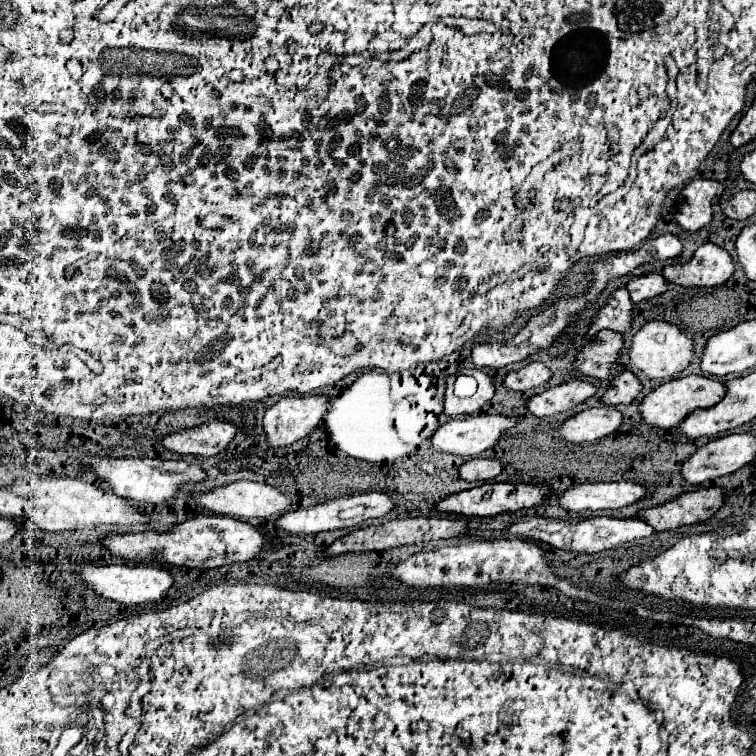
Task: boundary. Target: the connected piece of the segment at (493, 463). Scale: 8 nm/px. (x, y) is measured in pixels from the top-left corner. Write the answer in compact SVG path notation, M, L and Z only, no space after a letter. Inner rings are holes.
M477 457L477 459L471 459L467 461L465 465L461 465L459 473L461 473L461 479L463 481L469 481L469 483L475 483L475 481L491 481L495 479L497 475L501 475L503 471L503 465L499 459L483 459L483 457Z

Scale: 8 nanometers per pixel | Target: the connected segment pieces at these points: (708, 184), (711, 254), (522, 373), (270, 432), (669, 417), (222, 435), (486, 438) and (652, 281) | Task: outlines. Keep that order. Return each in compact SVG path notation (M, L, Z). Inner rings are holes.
M695 179L683 189L683 201L675 213L677 223L687 231L699 231L713 219L713 201L723 195L723 185L713 179Z
M705 243L697 249L695 257L689 263L665 267L663 277L681 287L713 289L725 285L733 277L733 273L735 273L733 257L721 247Z
M529 363L527 367L523 367L523 369L515 371L515 373L509 373L505 377L505 387L525 393L529 389L545 385L551 379L551 375L553 373L543 363Z
M325 395L283 397L263 417L263 429L269 447L285 447L303 439L321 421L329 407Z
M687 375L687 377L681 377L681 379L673 379L665 385L657 387L655 391L651 391L643 399L643 403L639 405L639 413L641 413L643 421L647 421L649 425L671 429L671 427L679 425L695 409L709 409L709 407L717 405L717 401L721 401L725 393L727 393L727 387L725 387L723 381L717 381L717 379L711 379L711 377Z
M213 419L207 425L185 429L175 435L167 435L161 441L161 445L179 455L211 457L211 455L221 453L233 437L235 437L235 425Z
M475 415L459 417L443 423L433 435L437 451L475 457L497 445L501 435L517 425L515 417L505 415Z
M651 273L651 275L643 275L643 277L633 277L627 285L627 291L629 291L633 303L641 303L641 301L663 295L667 291L667 283L659 273Z

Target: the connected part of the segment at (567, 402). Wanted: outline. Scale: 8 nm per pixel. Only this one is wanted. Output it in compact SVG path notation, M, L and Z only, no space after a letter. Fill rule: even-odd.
M573 379L563 385L551 387L543 391L541 395L531 397L527 401L527 409L537 417L549 417L549 415L557 415L557 413L575 409L577 405L591 399L595 393L597 393L597 385Z

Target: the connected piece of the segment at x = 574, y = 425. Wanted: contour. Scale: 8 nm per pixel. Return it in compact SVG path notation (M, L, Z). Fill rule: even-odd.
M595 407L569 417L561 427L559 435L571 443L597 441L615 433L623 423L623 413L615 407Z

